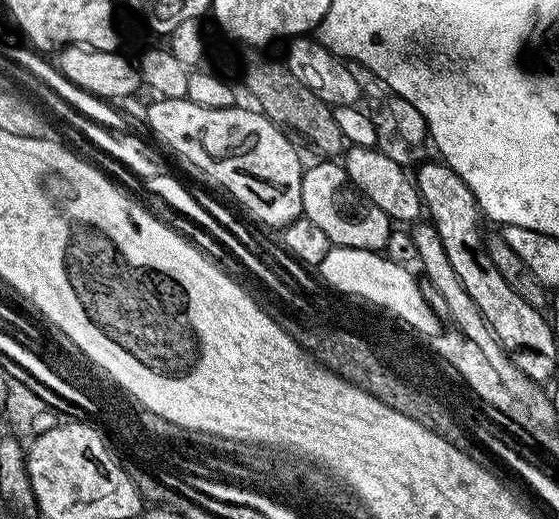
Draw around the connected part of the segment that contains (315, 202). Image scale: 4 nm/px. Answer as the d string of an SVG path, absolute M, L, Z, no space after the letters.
M316 160L309 170L307 167L303 171L302 208L303 217L314 220L333 246L380 252L385 249L387 238L394 229L392 219L353 186L343 165L336 160Z

